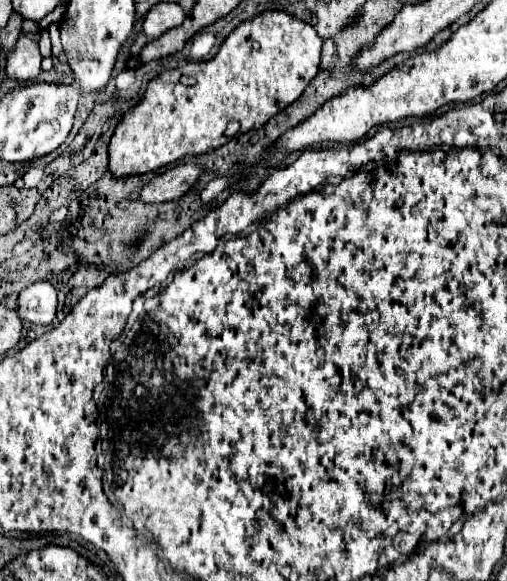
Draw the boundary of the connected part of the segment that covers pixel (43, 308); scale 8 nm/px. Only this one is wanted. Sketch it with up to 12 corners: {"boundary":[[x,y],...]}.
{"boundary":[[45,282],[25,288],[17,314],[31,326],[47,326],[57,310],[57,292]]}

